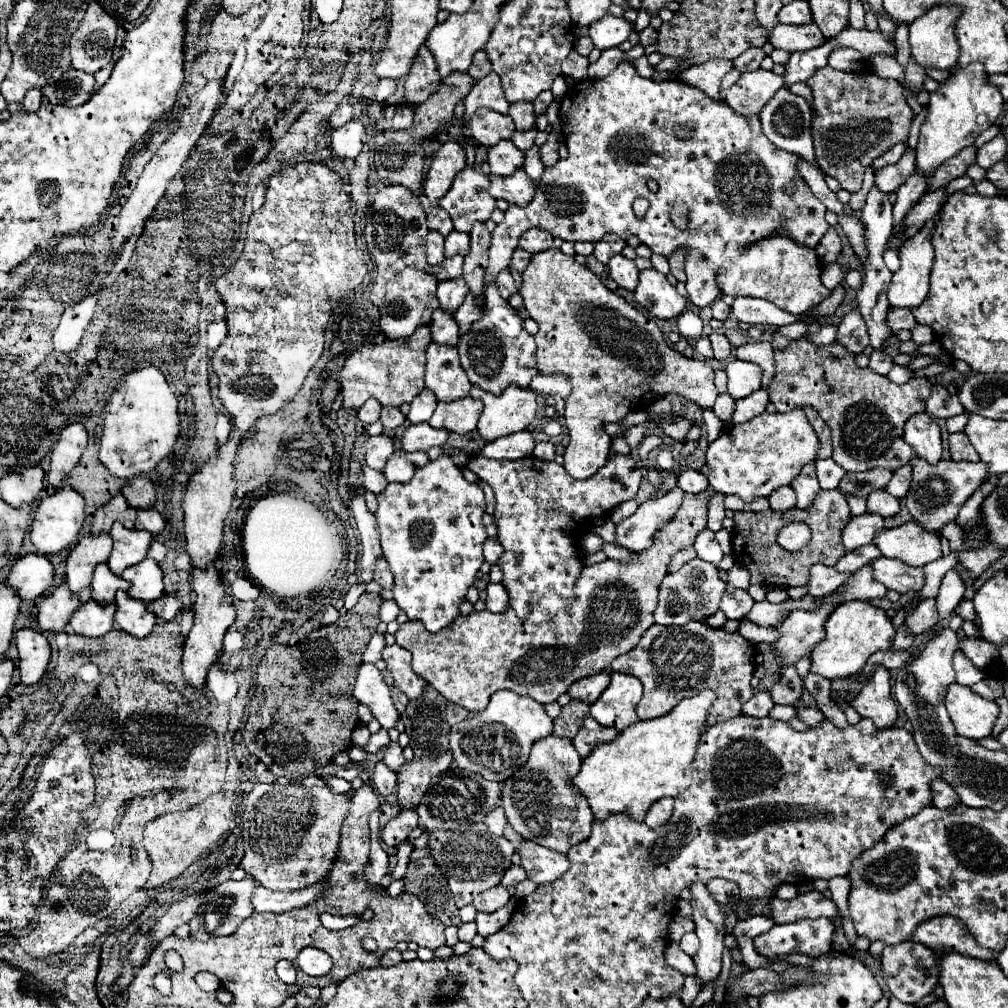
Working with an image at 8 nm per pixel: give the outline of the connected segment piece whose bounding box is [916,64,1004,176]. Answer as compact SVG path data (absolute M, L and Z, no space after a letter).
M974 64L968 68L954 68L948 82L940 86L938 92L930 94L930 112L926 122L920 128L920 140L916 146L916 170L932 176L938 166L956 156L962 148L974 144L974 140L996 122L1002 112L1002 94L996 86L986 82L986 74L982 74L982 66Z

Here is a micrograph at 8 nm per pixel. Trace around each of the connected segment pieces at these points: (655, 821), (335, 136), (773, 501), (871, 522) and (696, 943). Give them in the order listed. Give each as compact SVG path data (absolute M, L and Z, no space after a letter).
M666 798L666 800L658 800L658 804L654 804L654 808L650 808L650 812L646 814L646 824L650 828L660 828L664 826L674 810L674 798Z
M354 118L338 130L332 130L332 144L336 158L356 158L364 146L364 124Z
M780 488L778 492L774 492L774 496L768 498L770 500L770 508L774 512L784 512L794 508L794 490L792 488Z
M866 512L866 514L862 514L862 516L852 518L852 520L846 524L846 528L844 528L844 532L842 532L842 544L844 544L844 548L846 548L848 552L858 550L858 548L862 548L862 546L866 546L866 544L872 544L874 538L876 538L876 534L878 534L882 528L884 528L884 518L878 516L878 514Z
M694 932L686 934L686 936L680 940L680 948L682 948L686 954L694 956L694 954L698 952L698 948L700 948L700 940L698 940L698 936L696 936Z

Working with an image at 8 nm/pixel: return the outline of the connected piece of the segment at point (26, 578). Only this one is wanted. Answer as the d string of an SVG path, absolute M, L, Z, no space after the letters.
M22 556L10 570L6 584L22 596L22 600L38 600L54 584L54 568L46 556Z

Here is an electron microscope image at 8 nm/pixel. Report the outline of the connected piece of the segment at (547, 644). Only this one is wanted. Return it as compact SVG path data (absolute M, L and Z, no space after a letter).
M708 486L706 492L700 494L686 494L684 506L676 512L674 520L658 532L654 538L654 544L644 550L638 558L628 560L626 564L610 566L614 560L604 560L600 564L586 566L582 570L582 576L578 578L576 592L578 602L570 612L564 612L562 616L556 616L556 620L550 620L550 624L526 624L524 620L518 620L512 608L508 608L502 614L492 614L488 610L476 612L472 610L468 616L456 616L450 626L446 626L440 632L424 632L420 620L408 620L400 624L400 630L394 634L396 644L412 652L412 668L424 680L434 686L448 702L454 702L468 712L480 712L488 706L488 700L498 690L512 690L520 696L530 696L536 702L548 704L556 702L560 694L568 690L568 686L580 678L598 674L606 668L610 668L610 662L618 658L624 652L630 652L640 636L654 624L654 608L658 604L658 586L662 578L668 574L668 564L672 556L684 548L694 546L696 536L706 530L706 512L708 512L708 500L716 496L714 488Z

